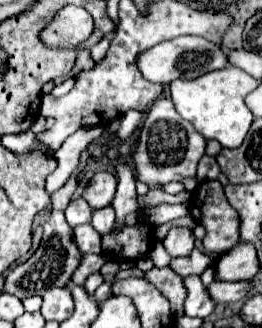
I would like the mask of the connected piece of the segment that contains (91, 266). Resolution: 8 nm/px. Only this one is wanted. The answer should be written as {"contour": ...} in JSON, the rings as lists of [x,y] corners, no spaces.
{"contour":[[[83,254],[83,260],[71,278],[73,284],[83,284],[85,278],[93,272],[99,272],[103,264],[105,264],[105,260],[101,260],[101,254]]]}

